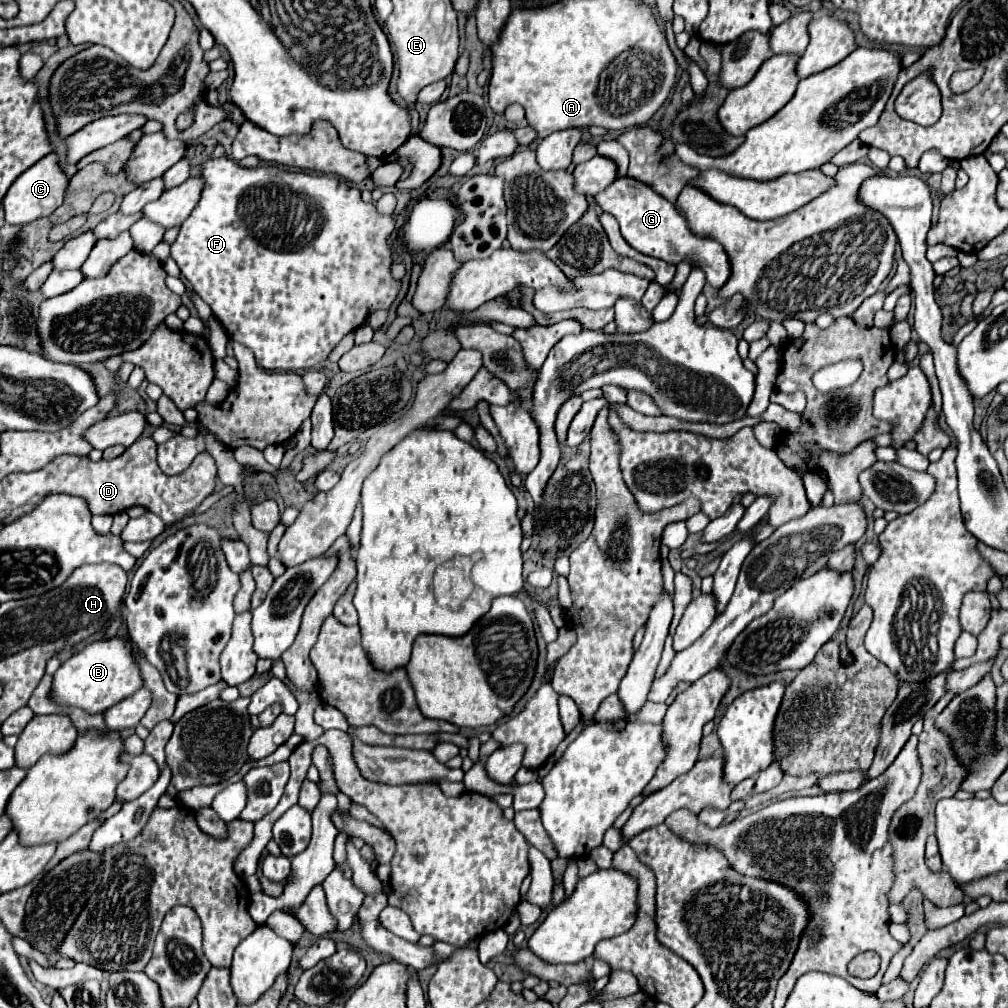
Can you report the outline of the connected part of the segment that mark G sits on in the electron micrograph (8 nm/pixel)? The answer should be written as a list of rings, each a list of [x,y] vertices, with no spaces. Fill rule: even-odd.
[[[624,176],[618,178],[610,186],[610,190],[604,190],[604,194],[596,194],[594,198],[604,212],[612,214],[618,220],[622,236],[638,252],[660,258],[674,266],[678,266],[682,260],[690,260],[692,268],[700,268],[706,274],[706,282],[716,290],[728,280],[728,256],[724,254],[724,248],[718,242],[696,238],[688,230],[684,218],[676,212],[674,204],[664,196],[656,194],[650,186]]]

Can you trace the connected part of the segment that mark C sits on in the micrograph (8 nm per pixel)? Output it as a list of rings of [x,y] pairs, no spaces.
[[[46,154],[32,168],[28,168],[20,178],[16,178],[16,182],[6,192],[6,196],[2,200],[6,222],[22,226],[22,224],[30,224],[32,220],[38,220],[38,218],[44,218],[44,216],[52,214],[60,206],[66,186],[68,186],[68,178],[58,168],[56,156]]]

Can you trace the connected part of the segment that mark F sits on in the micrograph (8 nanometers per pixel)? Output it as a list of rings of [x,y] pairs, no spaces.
[[[206,158],[200,164],[200,178],[206,182],[206,188],[202,190],[202,196],[192,210],[192,214],[186,218],[186,222],[180,228],[180,234],[176,242],[172,244],[170,256],[180,266],[182,276],[192,284],[192,288],[200,294],[200,298],[212,308],[212,314],[224,324],[226,332],[230,334],[230,340],[244,344],[250,348],[256,356],[256,362],[260,368],[266,370],[298,370],[298,368],[312,368],[320,362],[324,362],[330,354],[330,350],[352,330],[356,328],[370,312],[374,310],[388,310],[388,306],[394,302],[400,282],[392,278],[390,264],[392,264],[392,252],[388,246],[388,236],[394,230],[394,218],[392,216],[380,216],[374,208],[374,204],[366,204],[360,198],[360,190],[352,188],[348,182],[342,182],[332,176],[314,176],[308,172],[286,172],[274,164],[270,166],[258,166],[258,168],[244,168],[232,158]]]

